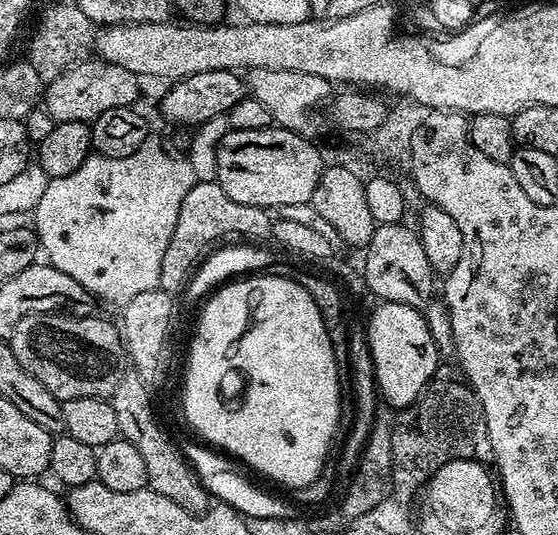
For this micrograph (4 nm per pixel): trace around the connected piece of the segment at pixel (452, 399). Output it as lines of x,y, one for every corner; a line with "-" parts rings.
433,377
432,381
410,403
399,411
398,420
392,424
392,465
394,467
394,480
400,486
416,486
427,482
430,475
438,467
447,462
454,462
459,458
475,459
476,430
478,434
478,403
471,386
467,381
456,378

